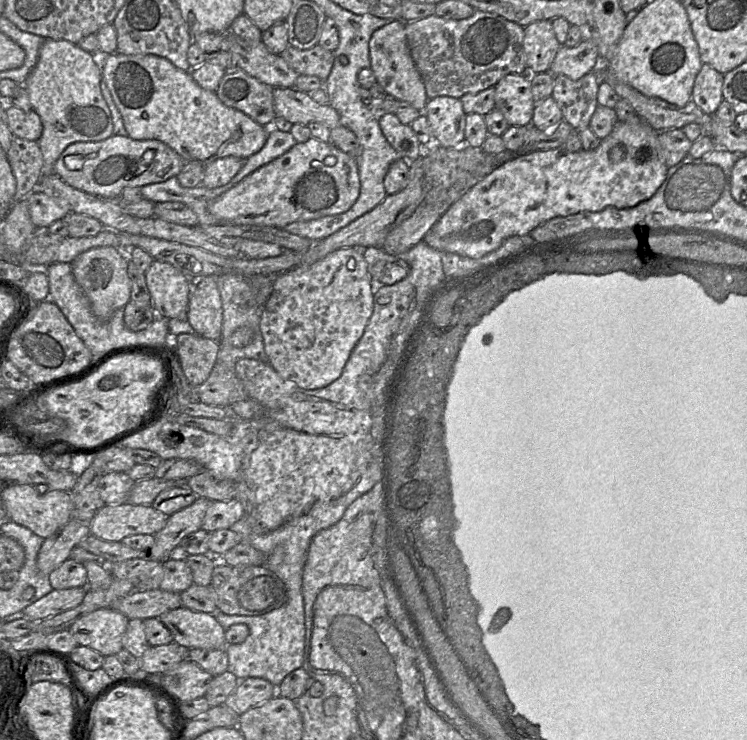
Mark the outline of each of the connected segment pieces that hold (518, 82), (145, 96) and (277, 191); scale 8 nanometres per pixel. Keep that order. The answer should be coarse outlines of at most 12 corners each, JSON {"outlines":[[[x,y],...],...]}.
{"outlines":[[[525,74],[495,88],[495,107],[509,126],[532,123],[535,102]],[[108,55],[128,137],[185,163],[247,159],[268,130],[169,60]],[[310,137],[209,202],[283,229],[349,210],[355,158]]]}

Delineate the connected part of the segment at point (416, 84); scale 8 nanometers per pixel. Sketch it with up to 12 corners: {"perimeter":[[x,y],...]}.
{"perimeter":[[405,22],[373,32],[376,82],[418,111],[428,101],[411,57]]}

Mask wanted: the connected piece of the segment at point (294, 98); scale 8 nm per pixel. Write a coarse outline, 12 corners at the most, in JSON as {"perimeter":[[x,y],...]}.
{"perimeter":[[275,87],[275,115],[292,124],[342,124],[329,104],[305,92]]}

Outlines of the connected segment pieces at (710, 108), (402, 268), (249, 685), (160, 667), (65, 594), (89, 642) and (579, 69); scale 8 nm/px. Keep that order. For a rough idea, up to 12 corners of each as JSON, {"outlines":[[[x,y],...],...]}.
{"outlines":[[[702,63],[691,100],[714,114],[723,100],[723,74]],[[381,247],[363,249],[375,284],[404,279],[410,266]],[[258,677],[239,679],[222,705],[240,716],[276,695],[277,687]],[[175,642],[150,646],[139,659],[149,674],[162,674],[183,661]],[[86,587],[53,589],[23,610],[41,621],[77,607]],[[102,608],[68,630],[102,656],[124,648],[128,621]],[[582,40],[561,45],[553,76],[577,80],[600,66],[598,48]]]}

